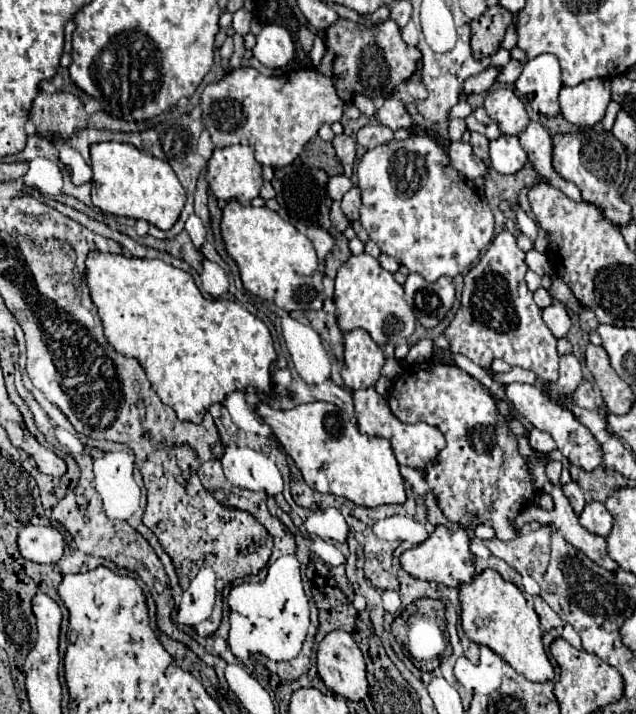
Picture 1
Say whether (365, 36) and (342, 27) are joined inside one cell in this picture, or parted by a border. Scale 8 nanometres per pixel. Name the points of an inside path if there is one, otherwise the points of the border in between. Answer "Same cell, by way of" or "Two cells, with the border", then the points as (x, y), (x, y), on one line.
Same cell, by way of (355, 31)

